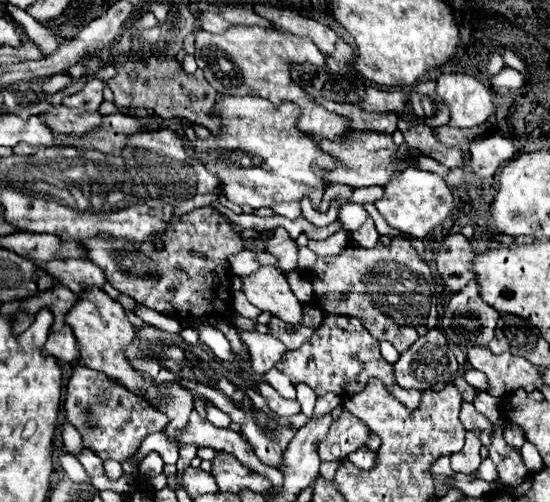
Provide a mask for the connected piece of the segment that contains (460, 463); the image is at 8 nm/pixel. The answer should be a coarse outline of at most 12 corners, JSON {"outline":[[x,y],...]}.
{"outline":[[472,431],[466,445],[450,457],[454,473],[474,473],[480,467],[480,447]]}

